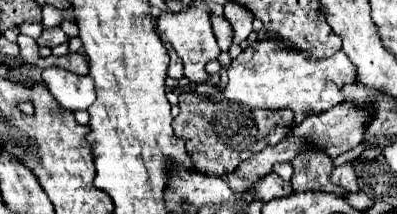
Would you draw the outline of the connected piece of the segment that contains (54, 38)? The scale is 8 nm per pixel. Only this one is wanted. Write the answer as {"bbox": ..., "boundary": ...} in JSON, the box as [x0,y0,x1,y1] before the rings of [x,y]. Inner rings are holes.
{"bbox":[36,28,68,48],"boundary":[[[44,28],[42,34],[40,34],[40,38],[36,40],[36,44],[38,44],[38,46],[54,48],[54,46],[66,42],[66,40],[68,40],[68,38],[66,38],[66,34],[62,32],[62,28]]]}

